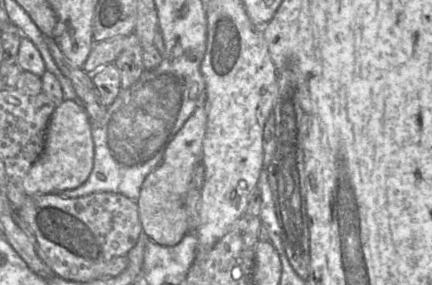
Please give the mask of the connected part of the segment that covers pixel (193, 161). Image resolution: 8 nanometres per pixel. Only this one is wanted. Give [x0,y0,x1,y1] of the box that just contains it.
[137,103,207,246]

